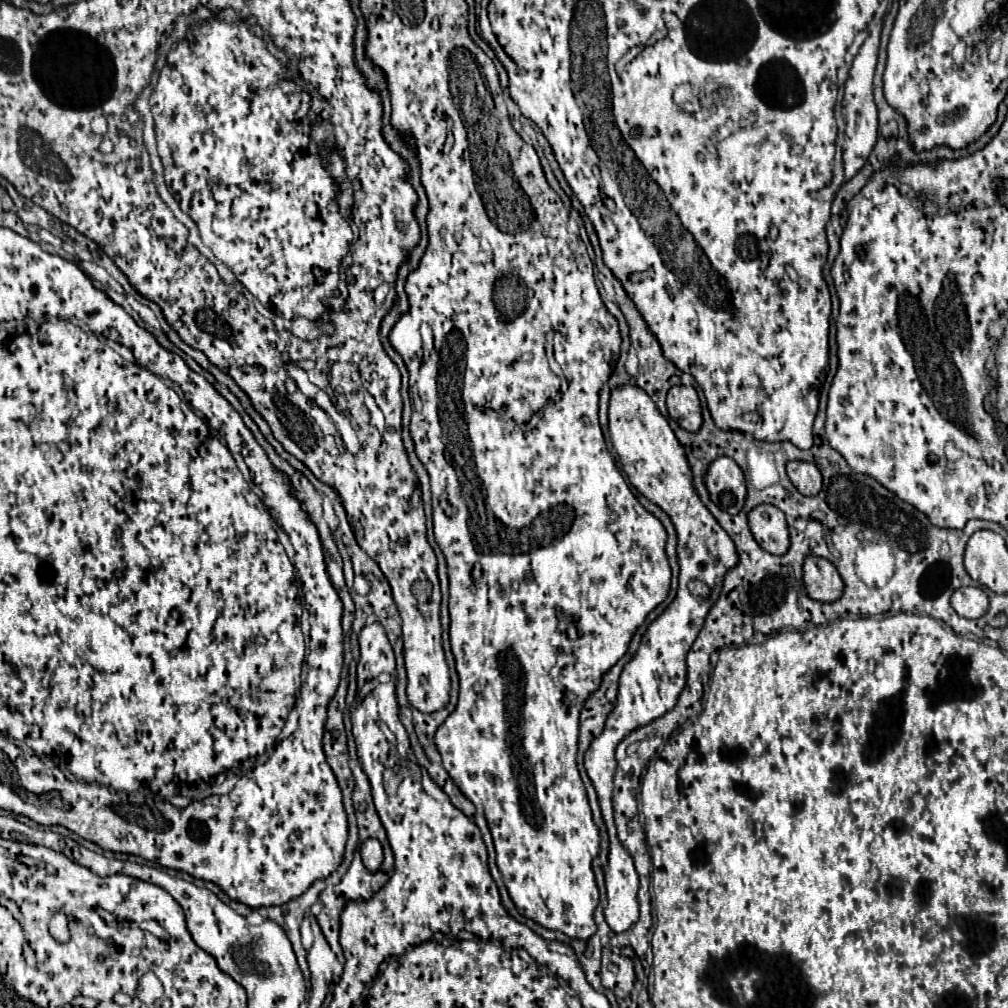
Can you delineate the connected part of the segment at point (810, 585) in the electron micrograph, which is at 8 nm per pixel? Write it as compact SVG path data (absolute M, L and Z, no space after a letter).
M806 557L804 559L804 585L812 599L830 603L842 597L844 581L838 569L826 557Z

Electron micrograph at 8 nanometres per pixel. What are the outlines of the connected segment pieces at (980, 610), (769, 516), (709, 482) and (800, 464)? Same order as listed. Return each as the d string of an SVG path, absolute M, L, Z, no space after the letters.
M962 587L962 589L958 589L952 595L950 603L952 603L952 607L954 607L954 611L958 615L968 617L968 619L982 617L990 607L988 595L978 587Z
M758 505L748 515L750 531L758 545L772 555L784 555L790 549L786 517L774 505Z
M720 457L712 461L706 475L706 487L712 501L730 515L738 515L746 501L746 479L742 469L730 457Z
M790 461L786 465L788 477L802 495L818 495L822 487L820 469L808 461Z

